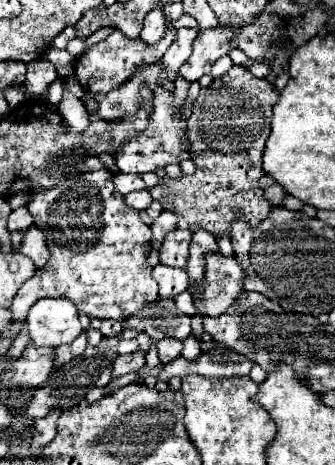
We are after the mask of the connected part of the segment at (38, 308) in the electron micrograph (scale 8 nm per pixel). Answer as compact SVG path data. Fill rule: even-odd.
M64 297L36 301L28 313L26 329L34 345L48 347L72 343L82 333L78 309Z

